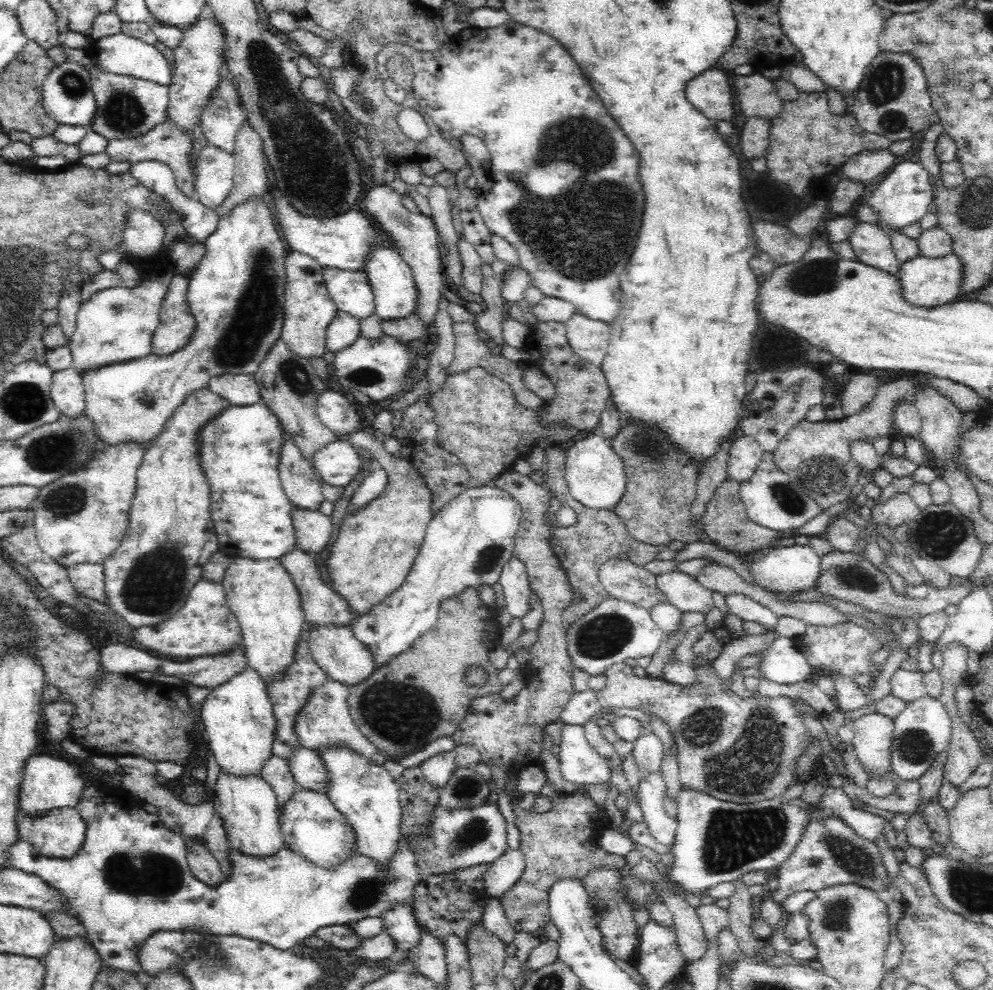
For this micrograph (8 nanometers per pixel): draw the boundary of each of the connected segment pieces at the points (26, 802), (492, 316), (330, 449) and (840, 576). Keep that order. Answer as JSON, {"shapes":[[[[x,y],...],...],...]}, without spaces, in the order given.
{"shapes":[[[[36,752],[24,762],[19,784],[19,807],[29,815],[66,806],[75,808],[85,790],[84,778],[66,760],[59,760]]],[[[483,264],[482,273],[484,279],[481,297],[486,310],[476,316],[476,328],[485,331],[489,336],[489,345],[494,350],[502,349],[505,346],[503,322],[507,316],[507,304],[501,296],[502,280],[490,266]]],[[[338,438],[318,448],[310,461],[321,482],[330,486],[348,485],[361,468],[357,449]]],[[[833,550],[821,557],[820,578],[816,590],[852,604],[860,604],[868,610],[880,612],[886,617],[905,617],[912,615],[926,616],[928,613],[944,611],[949,604],[958,604],[972,592],[972,584],[968,580],[960,582],[958,586],[947,589],[930,588],[924,599],[914,599],[909,595],[900,594],[892,588],[888,577],[868,560],[858,560],[850,552]]]]}

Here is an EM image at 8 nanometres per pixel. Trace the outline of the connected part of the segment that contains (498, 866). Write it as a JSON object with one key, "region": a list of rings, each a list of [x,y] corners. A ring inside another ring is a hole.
{"region":[[[508,847],[499,857],[489,865],[488,871],[484,874],[484,889],[488,898],[499,898],[520,879],[525,870],[526,862],[519,849]]]}

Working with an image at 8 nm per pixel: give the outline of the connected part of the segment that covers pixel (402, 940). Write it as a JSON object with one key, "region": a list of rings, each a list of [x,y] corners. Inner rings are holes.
{"region":[[[396,906],[394,910],[388,910],[380,917],[386,923],[386,932],[398,941],[398,951],[408,950],[417,943],[419,930],[412,906]]]}

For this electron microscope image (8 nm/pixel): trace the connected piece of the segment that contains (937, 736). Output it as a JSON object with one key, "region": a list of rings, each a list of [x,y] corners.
{"region":[[[924,694],[907,703],[903,711],[893,719],[893,726],[891,762],[893,772],[898,775],[900,781],[918,780],[951,742],[950,713],[947,706],[932,695]]]}

